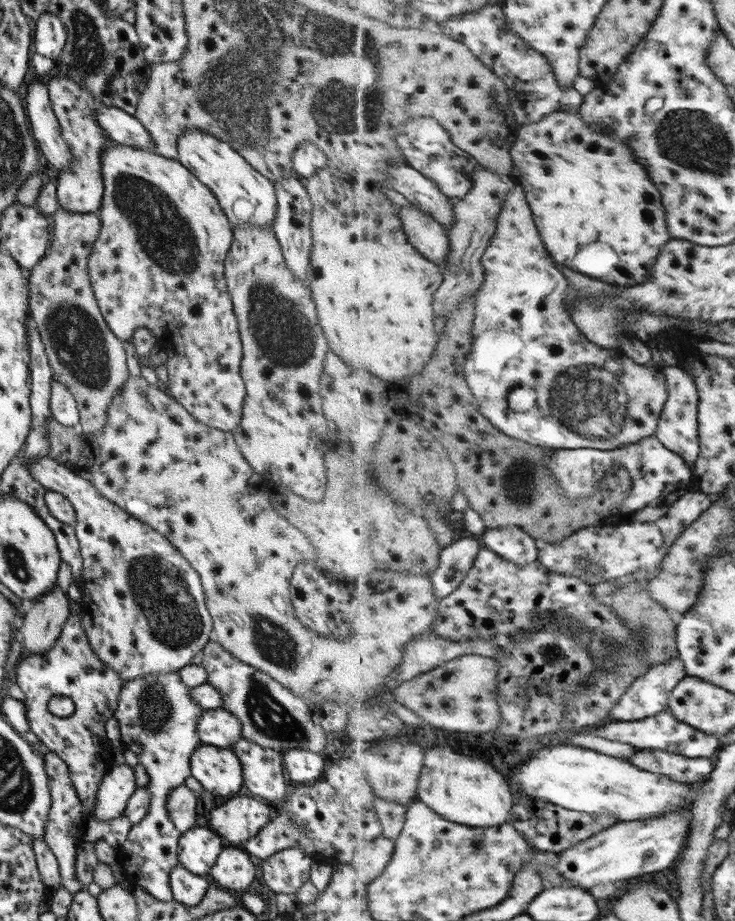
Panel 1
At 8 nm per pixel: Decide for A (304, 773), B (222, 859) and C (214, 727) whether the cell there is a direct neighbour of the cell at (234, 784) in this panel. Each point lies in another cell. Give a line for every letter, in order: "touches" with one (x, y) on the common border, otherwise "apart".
A: apart
B: apart
C: touches (216, 746)

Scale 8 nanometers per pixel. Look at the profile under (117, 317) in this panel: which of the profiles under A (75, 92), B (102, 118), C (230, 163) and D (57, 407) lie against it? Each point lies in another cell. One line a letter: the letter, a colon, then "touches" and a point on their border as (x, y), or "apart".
A: touches (101, 175)
B: touches (132, 146)
C: touches (208, 189)
D: apart

